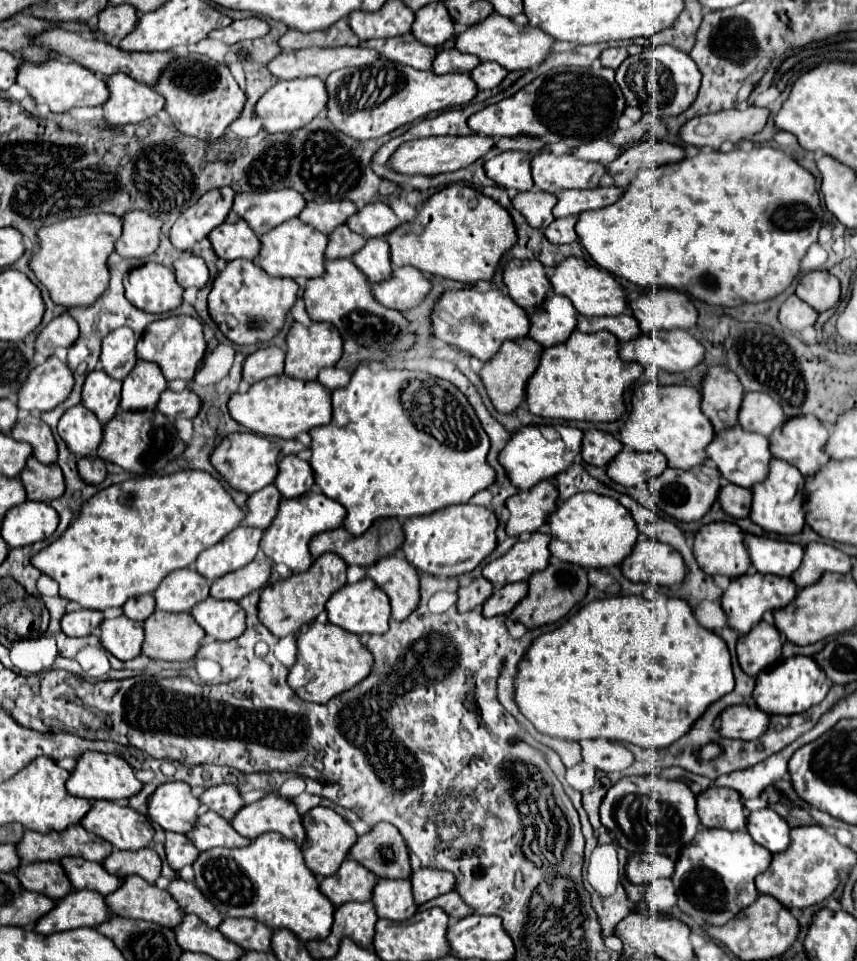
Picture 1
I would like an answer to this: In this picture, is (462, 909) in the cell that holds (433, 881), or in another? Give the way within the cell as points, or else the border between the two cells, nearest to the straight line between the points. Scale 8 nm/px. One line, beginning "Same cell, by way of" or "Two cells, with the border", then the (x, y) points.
Two cells, with the border (419, 906), (426, 904), (428, 901), (431, 901), (436, 897), (440, 897), (440, 895), (445, 895), (446, 893), (451, 893), (455, 890)

